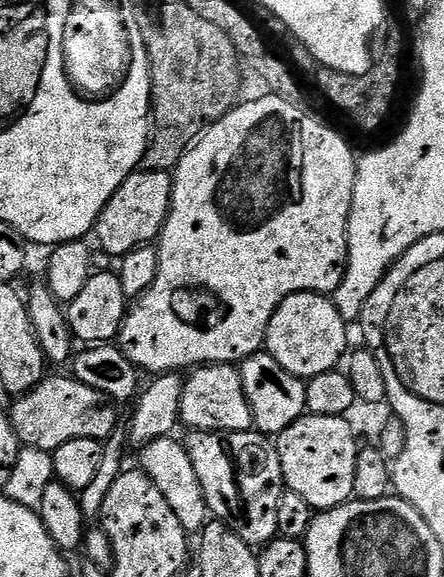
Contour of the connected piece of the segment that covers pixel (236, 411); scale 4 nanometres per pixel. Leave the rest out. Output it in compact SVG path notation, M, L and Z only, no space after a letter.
M209 364L196 367L183 381L179 418L182 427L197 432L226 434L252 431L251 407L247 395L243 392L243 379L238 367L233 364Z

